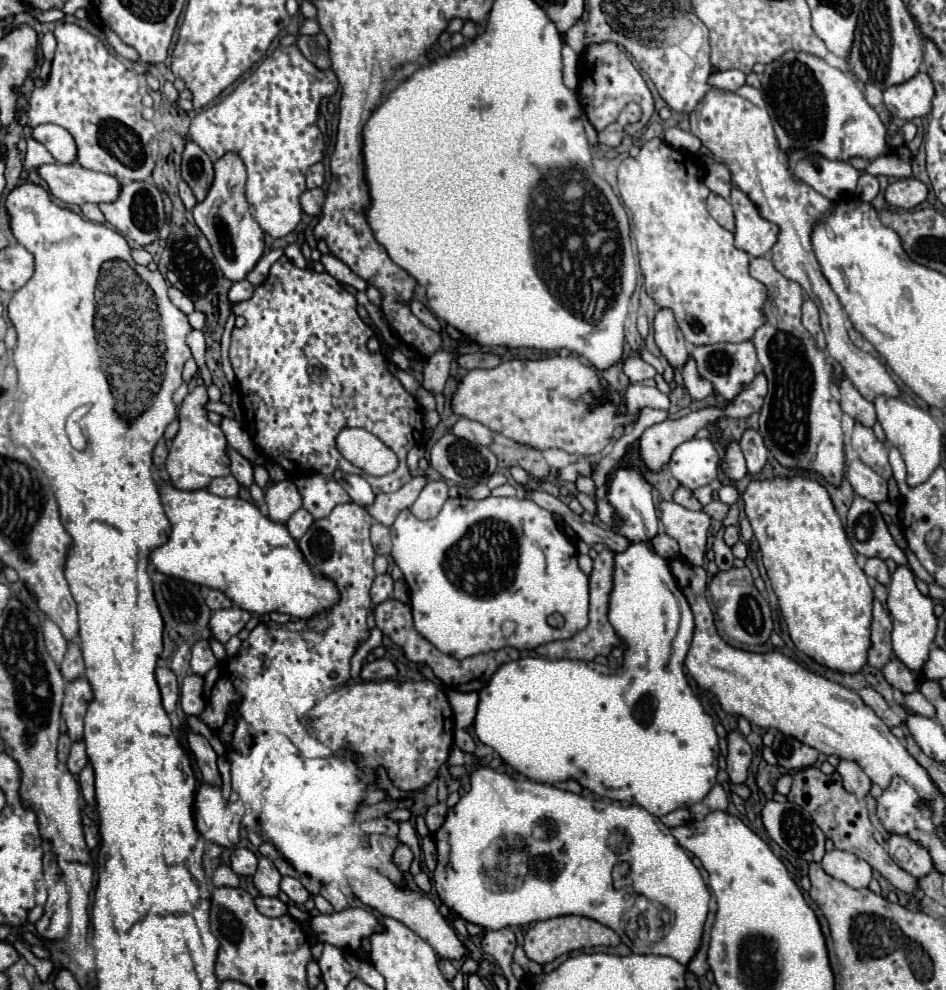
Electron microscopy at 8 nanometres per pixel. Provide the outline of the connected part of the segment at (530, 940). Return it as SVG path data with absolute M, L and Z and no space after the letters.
M560 916L560 918L550 918L550 920L542 920L530 926L530 930L524 936L524 950L526 956L538 964L546 964L552 962L554 958L572 952L572 950L580 950L580 948L592 948L592 946L618 946L620 944L620 936L610 930L608 926L584 918L584 916Z

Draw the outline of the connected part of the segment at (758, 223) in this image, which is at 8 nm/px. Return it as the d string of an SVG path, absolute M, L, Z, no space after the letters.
M732 186L730 204L736 216L736 246L750 256L764 256L778 238L778 226L764 220L756 204L736 186Z

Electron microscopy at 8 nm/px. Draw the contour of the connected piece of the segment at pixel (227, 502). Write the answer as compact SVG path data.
M160 482L160 496L166 516L172 522L172 532L168 542L158 546L150 554L150 562L156 566L158 572L220 590L238 608L252 614L284 612L292 618L310 618L312 614L338 602L338 590L334 582L328 578L316 578L310 572L296 546L296 540L288 534L286 526L262 516L252 502L246 502L242 498L220 498L210 494L208 490L178 490L168 482Z

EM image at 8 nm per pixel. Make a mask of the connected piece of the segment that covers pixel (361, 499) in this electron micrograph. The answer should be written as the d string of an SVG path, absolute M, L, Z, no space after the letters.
M348 474L344 476L342 480L342 486L344 490L348 492L348 496L358 504L358 506L370 506L374 502L374 492L370 488L370 484L362 478L362 476L356 476L356 474Z

